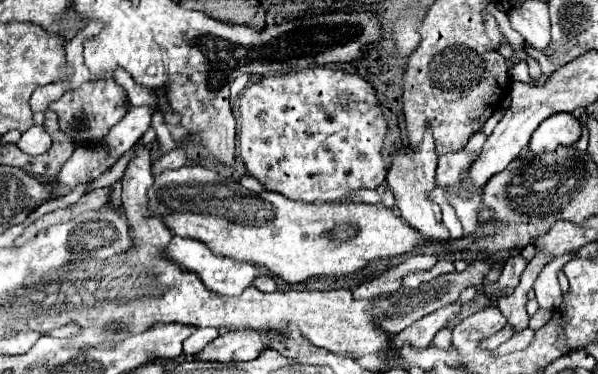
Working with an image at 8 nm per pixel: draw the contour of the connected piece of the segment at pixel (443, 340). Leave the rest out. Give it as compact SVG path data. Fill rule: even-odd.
M453 320L451 324L447 324L447 328L443 328L443 332L437 332L433 344L439 344L439 348L447 348L447 344L451 344L451 328L455 324L459 324L459 320Z

